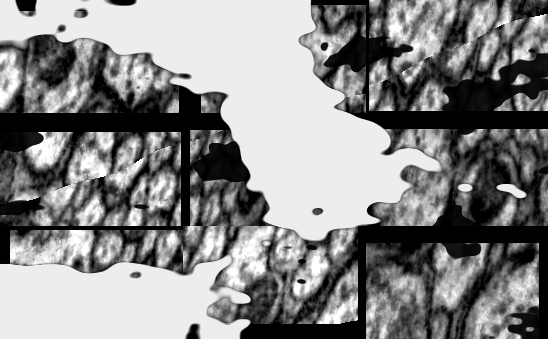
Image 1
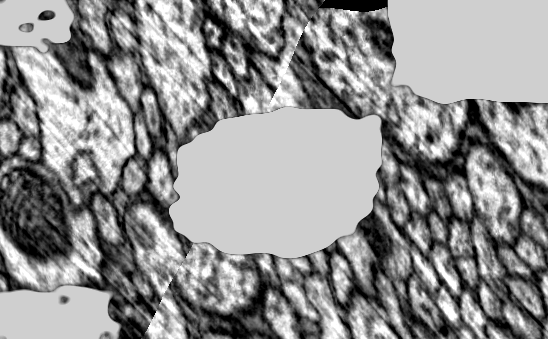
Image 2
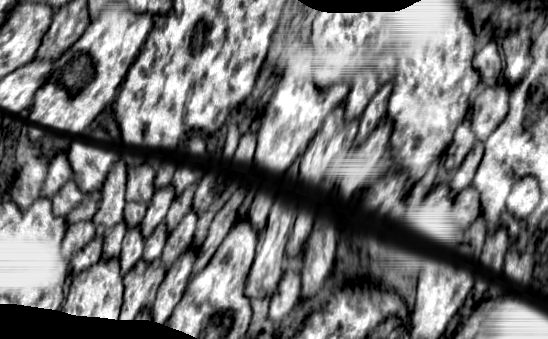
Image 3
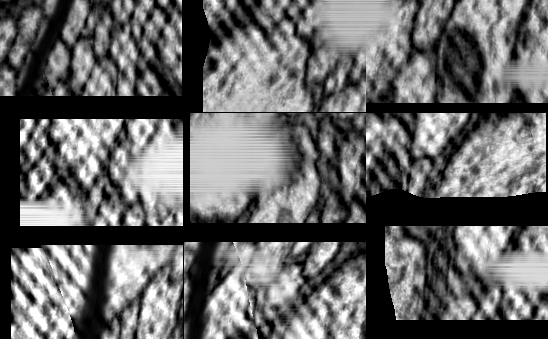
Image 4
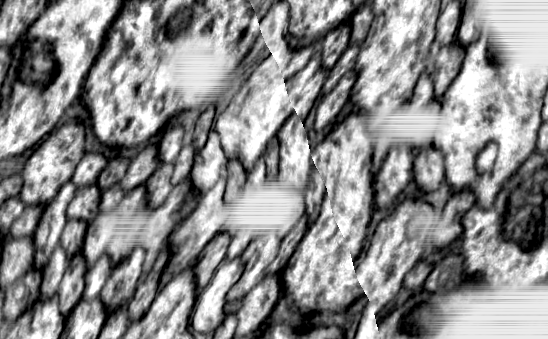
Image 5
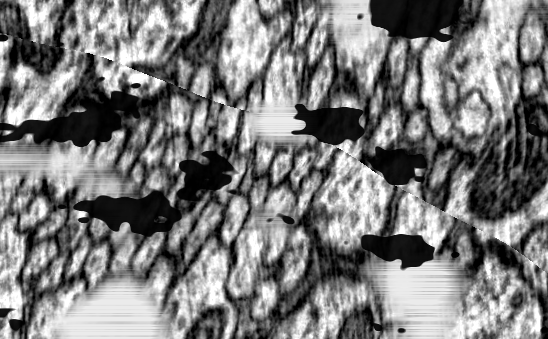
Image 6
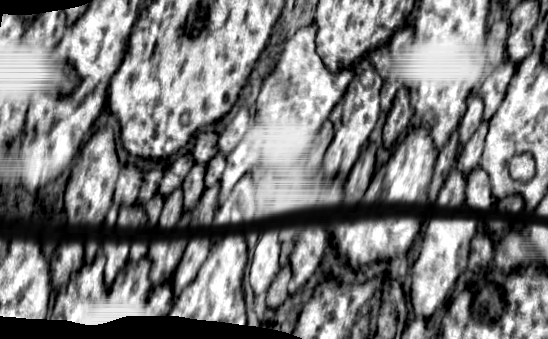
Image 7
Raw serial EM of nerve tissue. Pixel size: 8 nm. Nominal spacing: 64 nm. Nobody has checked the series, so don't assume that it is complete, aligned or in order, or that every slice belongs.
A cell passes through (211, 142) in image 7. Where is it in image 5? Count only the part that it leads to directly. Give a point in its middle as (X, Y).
(173, 140)

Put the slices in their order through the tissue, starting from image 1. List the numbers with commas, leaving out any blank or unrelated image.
1, 4, 6, 3, 2, 5, 7

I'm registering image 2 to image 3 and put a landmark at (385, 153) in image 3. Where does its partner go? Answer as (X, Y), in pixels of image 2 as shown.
(211, 104)

